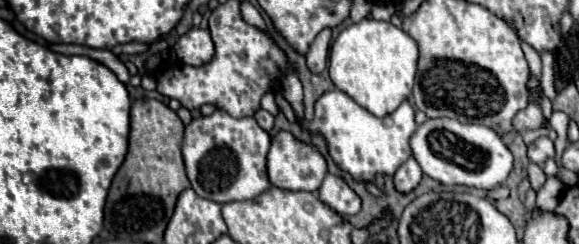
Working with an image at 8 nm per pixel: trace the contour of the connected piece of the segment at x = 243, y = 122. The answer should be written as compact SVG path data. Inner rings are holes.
M218 109L212 115L196 117L186 125L182 155L192 189L210 201L220 205L230 201L254 199L266 189L270 181L266 175L266 155L270 149L270 135L254 117L236 119L230 113Z

